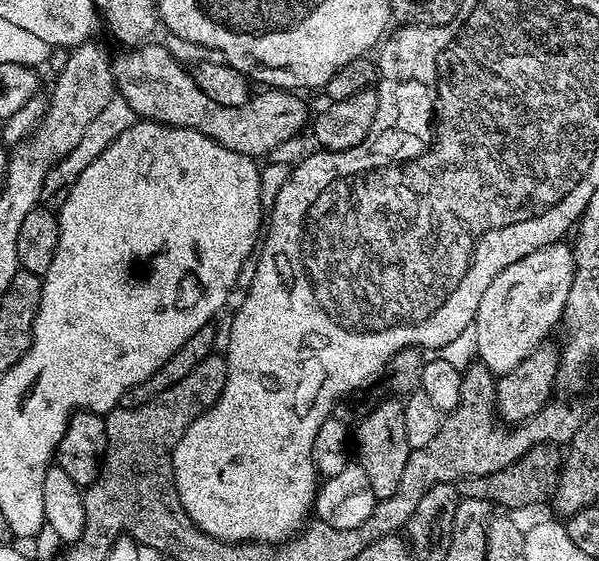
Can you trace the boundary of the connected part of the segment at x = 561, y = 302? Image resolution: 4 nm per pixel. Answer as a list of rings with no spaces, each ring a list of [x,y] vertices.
[[[557,243],[555,245],[547,245],[542,247],[538,251],[534,251],[530,255],[526,255],[522,259],[518,259],[518,263],[510,263],[503,271],[501,271],[494,283],[490,283],[490,287],[486,287],[486,292],[482,294],[482,303],[478,303],[478,311],[476,312],[476,319],[474,322],[474,333],[476,329],[476,353],[478,356],[479,364],[486,366],[489,371],[494,375],[503,375],[509,373],[514,367],[518,367],[518,363],[522,363],[522,359],[526,359],[526,355],[530,355],[536,349],[539,349],[541,345],[545,344],[549,340],[548,332],[552,328],[561,324],[564,308],[566,307],[566,299],[570,295],[570,287],[572,286],[572,273],[576,269],[576,259],[571,248],[568,249],[564,246],[564,243]]]

